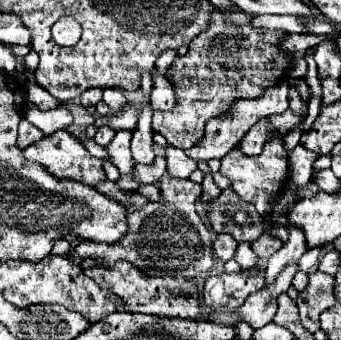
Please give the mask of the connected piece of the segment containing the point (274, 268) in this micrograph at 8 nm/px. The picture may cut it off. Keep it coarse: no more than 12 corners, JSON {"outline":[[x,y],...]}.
{"outline":[[290,230],[288,242],[270,258],[266,286],[306,252],[300,230]]}

